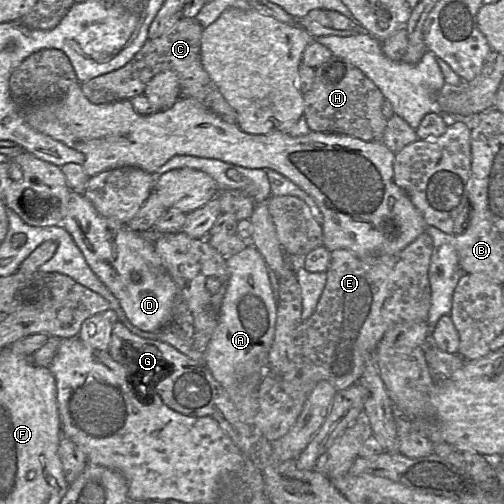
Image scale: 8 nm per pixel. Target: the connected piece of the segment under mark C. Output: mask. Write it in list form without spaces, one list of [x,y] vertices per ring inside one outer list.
[[[182,17],[168,32],[156,39],[147,39],[144,46],[125,66],[115,71],[97,76],[81,84],[87,99],[94,104],[105,104],[120,100],[130,100],[144,93],[148,82],[158,73],[172,70],[178,74],[181,97],[195,98],[206,108],[228,123],[237,124],[237,113],[226,101],[217,85],[206,72],[201,61],[201,37],[204,28],[193,18]]]

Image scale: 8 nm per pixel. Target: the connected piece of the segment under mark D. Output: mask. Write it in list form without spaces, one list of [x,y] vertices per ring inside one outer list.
[[[72,190],[61,226],[72,236],[92,271],[117,298],[121,309],[133,326],[145,332],[156,332],[169,323],[178,296],[178,287],[156,253],[154,243],[142,237],[141,232],[128,228],[126,223],[100,215],[84,194]]]

